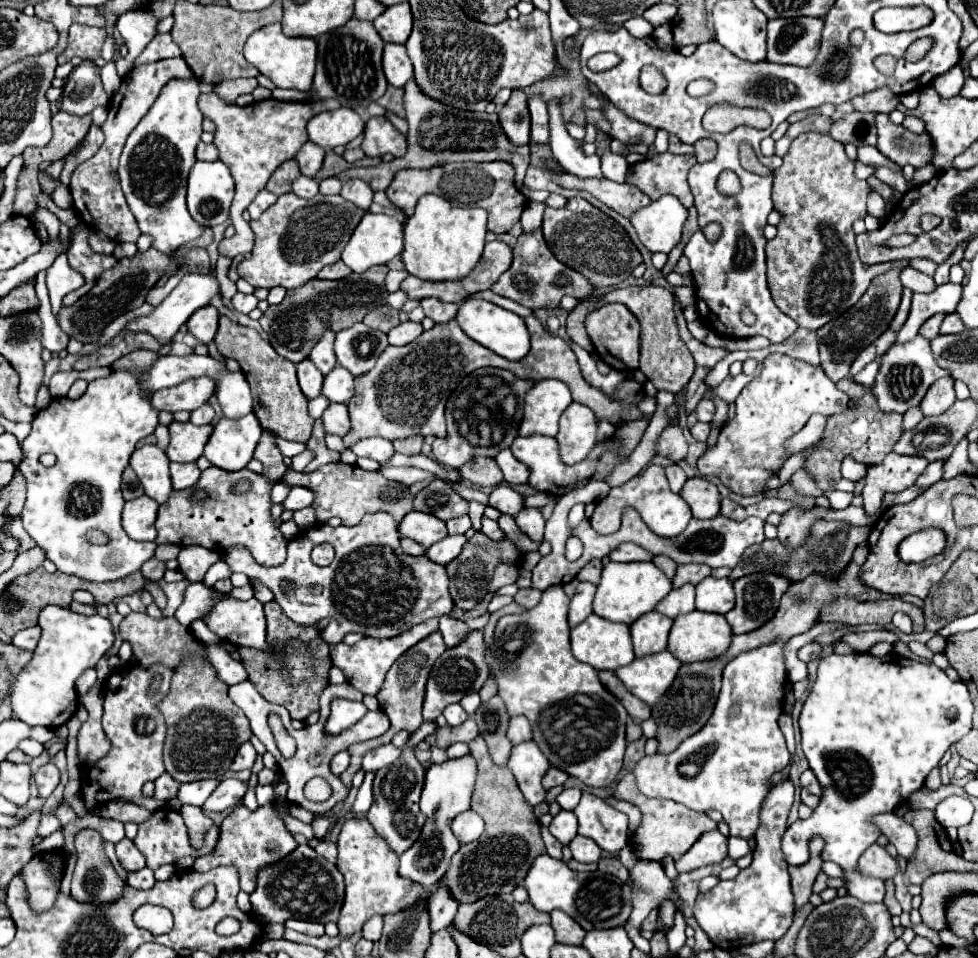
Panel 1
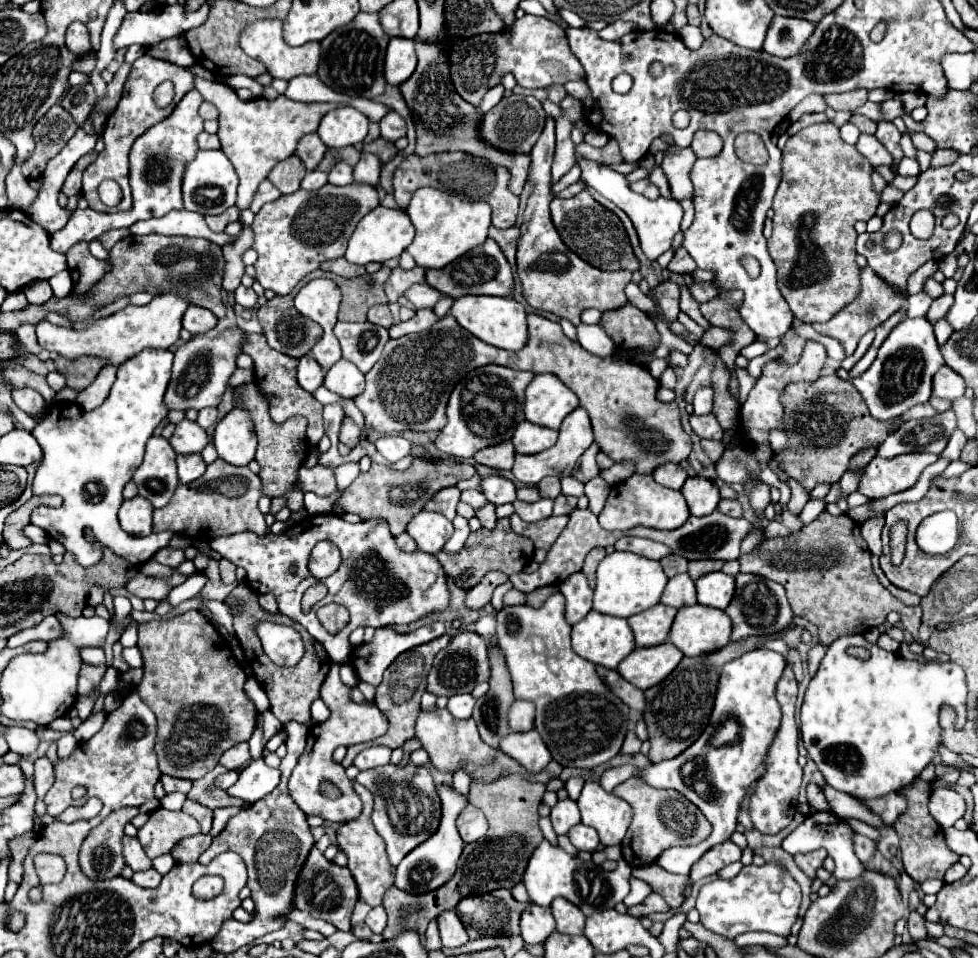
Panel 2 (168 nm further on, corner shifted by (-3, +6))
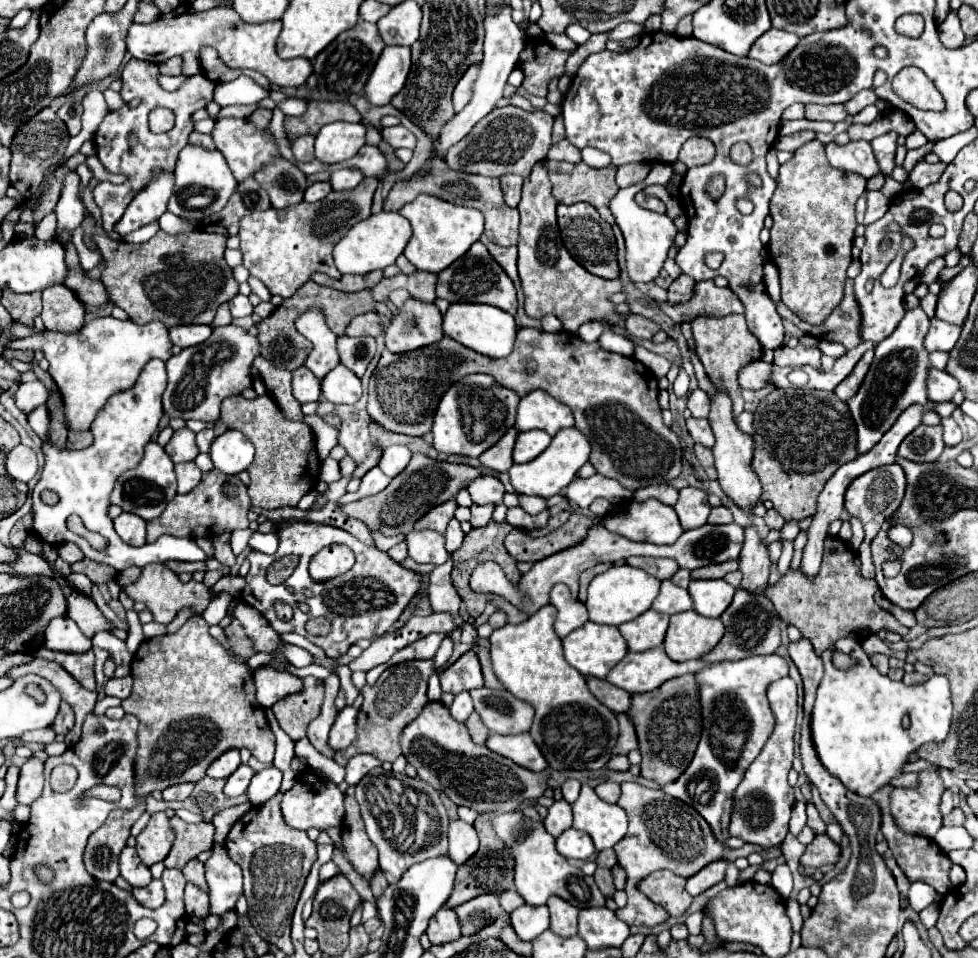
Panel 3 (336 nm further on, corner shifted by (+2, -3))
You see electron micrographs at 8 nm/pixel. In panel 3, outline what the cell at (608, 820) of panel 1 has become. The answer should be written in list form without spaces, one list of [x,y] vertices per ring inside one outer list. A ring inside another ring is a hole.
[[[584,784],[578,800],[572,804],[574,828],[590,834],[596,850],[614,848],[626,834],[628,818],[618,804],[608,804],[596,796],[596,792]]]

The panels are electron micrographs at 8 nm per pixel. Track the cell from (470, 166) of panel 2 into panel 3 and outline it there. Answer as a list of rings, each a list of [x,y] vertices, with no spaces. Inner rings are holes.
[[[442,158],[432,162],[432,170],[426,176],[414,176],[410,180],[404,182],[396,182],[392,192],[388,194],[384,208],[386,210],[400,210],[406,202],[412,202],[418,194],[432,194],[438,196],[446,202],[454,202],[460,206],[468,206],[468,208],[476,208],[484,214],[486,218],[486,236],[490,242],[498,244],[498,246],[514,246],[518,242],[518,210],[510,208],[504,202],[502,190],[500,190],[500,182],[498,178],[486,178],[486,176],[476,176],[476,174],[464,174],[464,172],[454,172],[446,166],[446,162]]]

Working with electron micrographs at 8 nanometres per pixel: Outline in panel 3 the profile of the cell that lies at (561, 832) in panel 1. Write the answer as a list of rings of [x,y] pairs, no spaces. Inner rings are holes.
[[[558,800],[548,808],[548,816],[544,818],[546,830],[558,838],[566,828],[572,826],[572,806],[566,800]]]

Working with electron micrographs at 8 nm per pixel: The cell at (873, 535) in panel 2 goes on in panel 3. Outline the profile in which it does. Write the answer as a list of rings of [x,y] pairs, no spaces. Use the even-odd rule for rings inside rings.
[[[890,464],[890,466],[882,466],[882,468],[876,468],[876,470],[870,470],[870,472],[864,472],[862,476],[854,478],[846,490],[846,496],[844,496],[844,508],[848,510],[850,516],[858,518],[864,526],[864,542],[860,545],[858,550],[858,558],[862,562],[862,576],[867,579],[875,578],[875,566],[872,564],[872,554],[870,554],[870,542],[872,538],[880,532],[882,524],[898,510],[902,498],[904,498],[904,490],[906,490],[906,478],[904,478],[904,470],[898,466],[898,464]]]

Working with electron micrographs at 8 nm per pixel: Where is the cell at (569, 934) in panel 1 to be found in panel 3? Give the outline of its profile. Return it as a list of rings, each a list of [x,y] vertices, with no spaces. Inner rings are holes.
[[[552,896],[548,900],[550,908],[550,930],[558,936],[574,936],[578,932],[578,908],[570,902]]]

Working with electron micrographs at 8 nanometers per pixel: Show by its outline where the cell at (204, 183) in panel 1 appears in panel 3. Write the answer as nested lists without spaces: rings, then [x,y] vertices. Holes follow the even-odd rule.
[[[188,144],[186,148],[182,148],[180,158],[176,162],[176,170],[174,170],[174,192],[172,198],[168,202],[168,210],[176,216],[186,216],[186,218],[204,218],[208,214],[220,212],[230,194],[236,190],[238,182],[232,176],[222,152],[218,150],[206,150],[206,148],[198,148]]]

